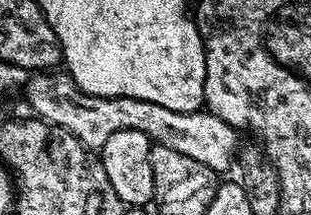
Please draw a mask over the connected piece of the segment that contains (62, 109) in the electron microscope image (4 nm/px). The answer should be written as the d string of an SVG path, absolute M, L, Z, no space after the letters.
M64 72L33 73L26 83L27 90L28 102L32 105L31 113L35 117L69 130L81 144L89 148L104 146L106 140L114 136L114 132L137 130L151 138L155 145L174 148L174 152L182 152L182 156L190 156L190 160L198 160L198 164L206 164L206 168L217 172L233 169L238 151L238 131L235 126L226 124L226 120L207 109L191 112L171 110L162 108L160 102L127 96L99 98L96 94L82 92Z

